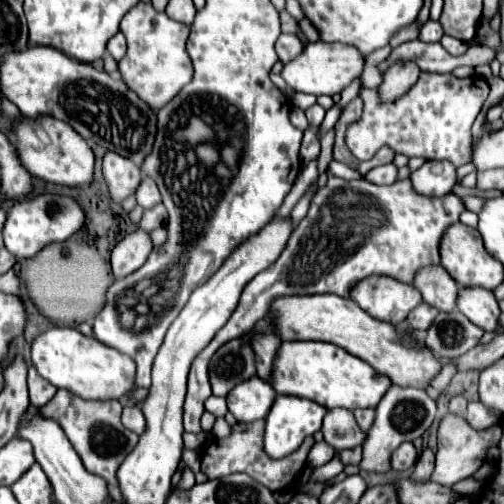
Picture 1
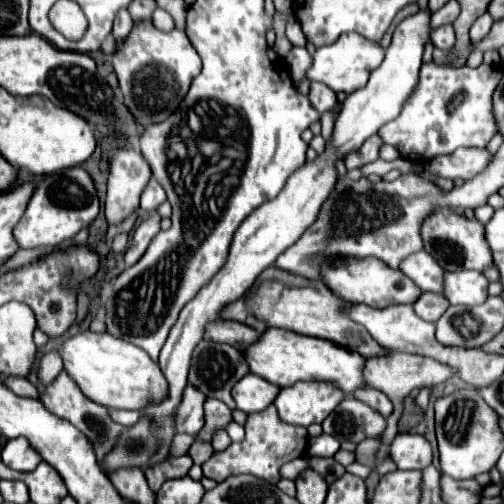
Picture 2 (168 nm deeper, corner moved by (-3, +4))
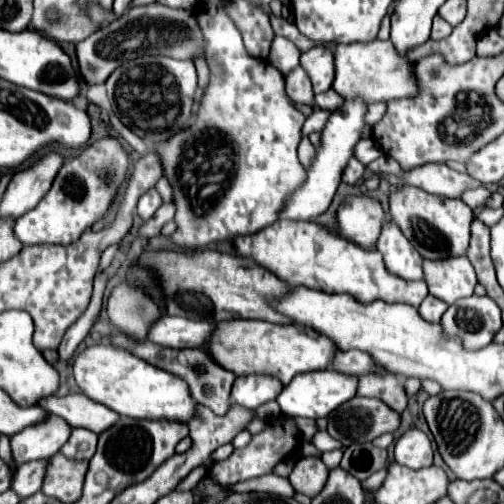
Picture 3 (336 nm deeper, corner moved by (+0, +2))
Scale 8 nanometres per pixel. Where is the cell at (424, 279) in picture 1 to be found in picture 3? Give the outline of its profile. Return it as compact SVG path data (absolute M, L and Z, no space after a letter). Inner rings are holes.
M389 221L381 231L377 249L383 255L385 267L403 279L423 279L423 257L413 249L413 245L403 237L401 229Z

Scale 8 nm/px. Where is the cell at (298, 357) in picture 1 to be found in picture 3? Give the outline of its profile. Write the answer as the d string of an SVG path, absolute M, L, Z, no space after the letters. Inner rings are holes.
M233 319L217 323L217 333L213 335L213 341L209 341L209 345L205 347L209 349L209 355L213 357L213 361L217 361L217 365L221 365L223 369L231 369L237 377L251 373L273 375L283 385L287 385L297 373L327 369L333 353L337 351L329 337L313 331L311 327L295 323L275 325L255 319Z

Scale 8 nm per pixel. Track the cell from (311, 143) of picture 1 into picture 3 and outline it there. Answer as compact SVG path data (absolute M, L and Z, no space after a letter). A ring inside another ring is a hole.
M316 109L314 113L306 118L301 130L302 136L309 136L313 132L322 132L330 114L331 111L329 110Z

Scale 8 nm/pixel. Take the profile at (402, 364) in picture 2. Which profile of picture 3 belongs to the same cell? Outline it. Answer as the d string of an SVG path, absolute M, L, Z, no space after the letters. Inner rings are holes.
M357 349L337 353L337 357L333 357L333 369L339 373L357 375L357 377L365 373L383 373L367 353L361 353Z

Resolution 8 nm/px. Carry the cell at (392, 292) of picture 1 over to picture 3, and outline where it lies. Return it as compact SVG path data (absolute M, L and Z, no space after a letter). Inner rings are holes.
M275 221L261 233L253 233L253 237L237 237L233 247L235 255L251 257L291 287L305 285L325 293L349 293L363 303L383 299L413 307L419 307L429 295L425 281L405 281L391 275L379 251L365 251L343 237L333 237L329 229L311 221Z

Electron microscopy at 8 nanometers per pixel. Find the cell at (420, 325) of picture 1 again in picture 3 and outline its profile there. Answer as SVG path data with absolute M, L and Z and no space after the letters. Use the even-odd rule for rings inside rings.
M427 295L425 301L423 301L421 307L419 307L419 313L421 313L421 317L423 317L425 321L439 323L441 317L443 317L443 313L447 311L447 307L449 307L449 305L447 305L445 301L441 301L441 299L433 297L433 295Z

